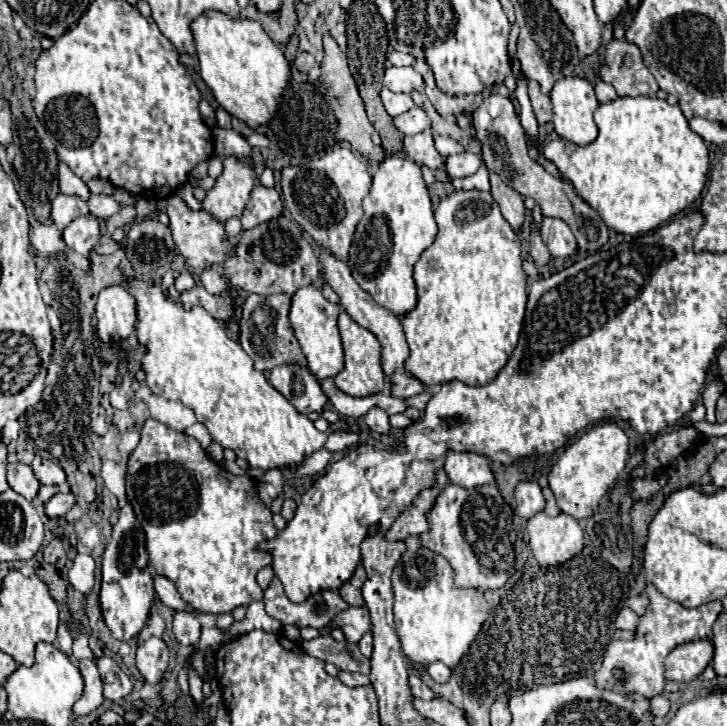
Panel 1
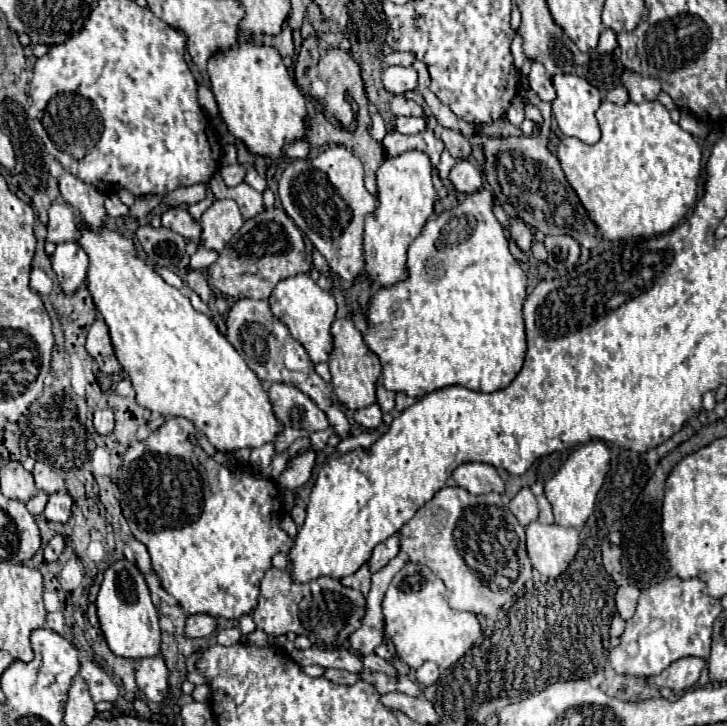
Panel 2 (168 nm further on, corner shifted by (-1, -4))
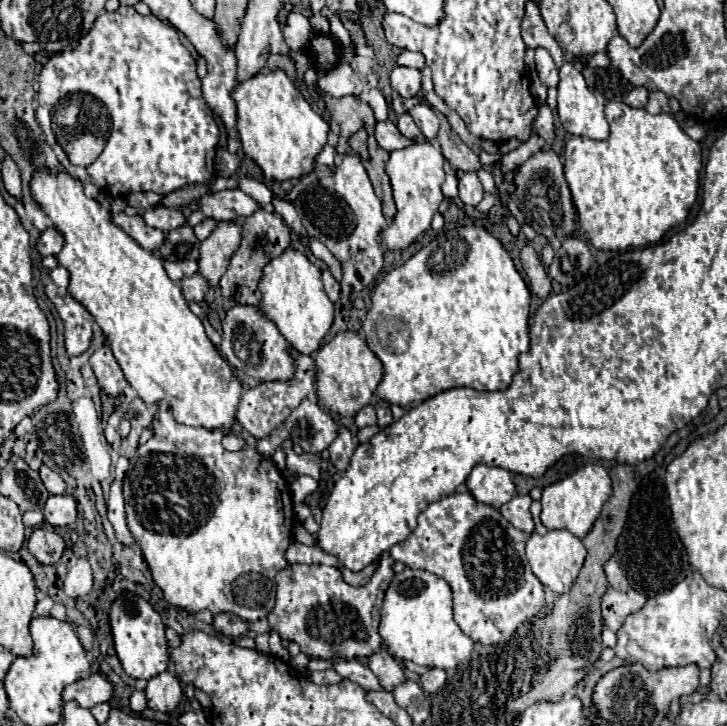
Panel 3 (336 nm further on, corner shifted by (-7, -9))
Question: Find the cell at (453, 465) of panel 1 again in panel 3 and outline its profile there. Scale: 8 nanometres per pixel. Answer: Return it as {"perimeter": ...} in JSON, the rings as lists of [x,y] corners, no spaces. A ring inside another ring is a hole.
{"perimeter":[[[475,466],[467,478],[467,486],[475,500],[493,508],[499,508],[517,494],[511,472],[499,466]]]}

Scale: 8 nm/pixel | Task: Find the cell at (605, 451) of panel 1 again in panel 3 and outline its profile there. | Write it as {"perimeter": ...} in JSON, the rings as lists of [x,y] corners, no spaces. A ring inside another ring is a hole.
{"perimeter":[[[587,464],[579,468],[575,474],[567,476],[565,480],[559,480],[555,484],[549,484],[543,488],[543,498],[541,498],[541,522],[547,530],[559,530],[565,528],[577,538],[583,538],[595,524],[601,506],[607,502],[611,496],[611,478],[607,470],[601,464]]]}

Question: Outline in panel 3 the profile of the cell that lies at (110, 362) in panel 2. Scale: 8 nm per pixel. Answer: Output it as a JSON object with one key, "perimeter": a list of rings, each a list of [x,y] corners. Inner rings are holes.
{"perimeter":[[[107,344],[91,356],[91,368],[93,368],[95,378],[105,394],[119,396],[125,390],[127,380],[125,380],[121,368]]]}

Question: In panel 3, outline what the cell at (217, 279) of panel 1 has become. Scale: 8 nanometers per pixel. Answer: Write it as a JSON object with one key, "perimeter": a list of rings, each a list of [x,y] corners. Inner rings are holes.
{"perimeter":[[[199,272],[193,274],[193,276],[181,278],[179,286],[181,286],[187,302],[203,302],[203,298],[205,298],[205,294],[209,290],[207,282],[203,280],[203,276],[199,276]]]}

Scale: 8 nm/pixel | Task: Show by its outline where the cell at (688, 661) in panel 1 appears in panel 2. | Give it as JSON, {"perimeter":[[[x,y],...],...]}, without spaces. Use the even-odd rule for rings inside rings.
{"perimeter":[[[683,657],[671,663],[659,677],[653,679],[657,687],[669,687],[675,691],[689,689],[697,683],[701,669],[705,667],[705,659],[701,657]]]}

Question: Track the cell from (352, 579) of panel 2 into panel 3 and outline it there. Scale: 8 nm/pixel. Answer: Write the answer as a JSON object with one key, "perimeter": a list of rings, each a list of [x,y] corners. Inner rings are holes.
{"perimeter":[[[373,562],[373,564],[369,564],[367,568],[363,568],[361,572],[351,572],[349,568],[341,568],[341,572],[343,572],[343,580],[347,582],[347,584],[351,584],[351,586],[363,586],[365,582],[369,582],[369,578],[373,576],[373,572],[377,570],[377,566],[379,566],[379,562]]]}

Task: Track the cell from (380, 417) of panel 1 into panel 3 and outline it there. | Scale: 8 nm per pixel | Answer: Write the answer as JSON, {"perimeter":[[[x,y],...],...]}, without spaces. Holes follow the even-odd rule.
{"perimeter":[[[363,406],[357,416],[355,416],[355,424],[359,428],[365,428],[365,426],[375,426],[377,424],[377,418],[375,418],[375,410],[373,406]]]}

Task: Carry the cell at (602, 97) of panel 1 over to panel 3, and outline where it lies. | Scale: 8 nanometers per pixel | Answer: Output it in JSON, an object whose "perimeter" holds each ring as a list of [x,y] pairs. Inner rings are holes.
{"perimeter":[[[633,88],[633,90],[627,94],[625,104],[627,104],[627,106],[633,106],[633,108],[645,108],[647,98],[649,98],[649,92],[647,92],[645,88]]]}

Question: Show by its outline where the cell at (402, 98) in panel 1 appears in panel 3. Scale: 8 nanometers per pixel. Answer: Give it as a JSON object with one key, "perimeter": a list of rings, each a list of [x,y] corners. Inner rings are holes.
{"perimeter":[[[417,104],[417,106],[413,106],[413,108],[409,110],[409,114],[413,116],[415,124],[421,128],[423,136],[425,136],[427,140],[435,140],[435,136],[437,136],[437,132],[439,132],[439,118],[435,116],[433,108],[427,106],[427,104]]]}

